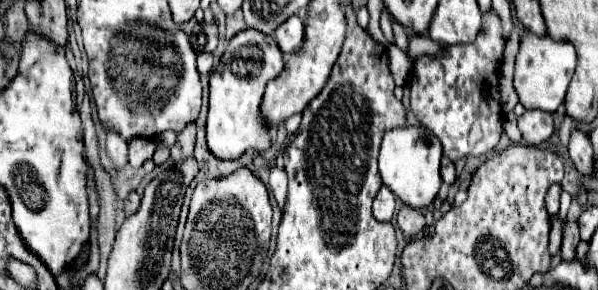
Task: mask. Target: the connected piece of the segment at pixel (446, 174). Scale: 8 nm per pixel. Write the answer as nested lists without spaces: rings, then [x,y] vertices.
[[[443,157],[441,159],[441,179],[445,181],[445,183],[455,183],[455,165],[453,165],[453,161],[449,161],[447,157]]]

